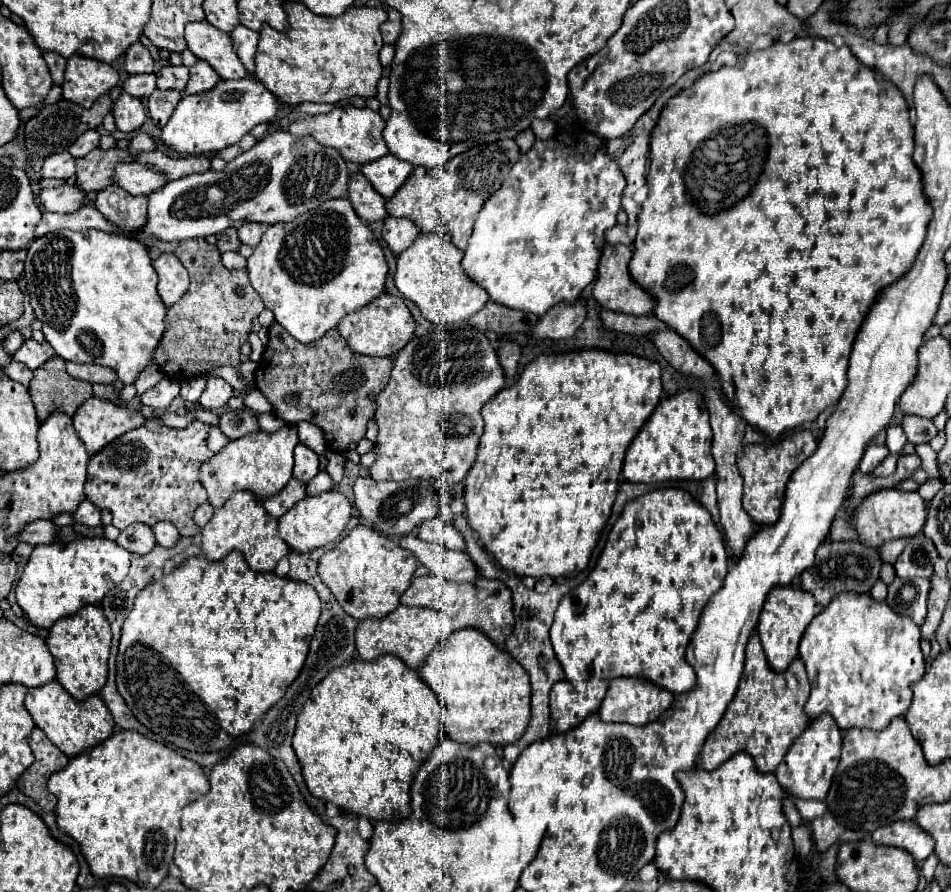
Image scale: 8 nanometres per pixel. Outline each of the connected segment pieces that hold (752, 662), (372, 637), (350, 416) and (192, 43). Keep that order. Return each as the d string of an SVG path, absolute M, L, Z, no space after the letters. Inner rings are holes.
M751 634L747 642L747 658L743 678L737 686L735 698L727 706L721 722L707 736L701 750L701 768L715 770L725 760L737 752L747 752L753 756L759 772L773 772L789 750L791 742L807 728L809 716L803 706L809 698L811 684L807 680L805 664L801 658L795 658L785 672L775 672L769 668L761 640L757 634Z
M399 604L395 612L383 616L383 618L367 618L361 620L357 626L357 654L363 660L373 660L383 654L395 654L399 656L407 666L419 668L427 654L435 648L435 644L445 642L449 634L453 632L451 620L433 608L411 608L405 604Z
M273 322L269 326L269 344L255 370L257 390L273 404L275 414L287 424L307 420L317 424L331 450L345 452L351 442L365 438L367 422L375 414L375 400L389 382L393 358L375 358L353 352L337 330L329 330L323 338L301 344L289 332ZM297 394L297 404L287 404L285 396Z
M207 20L185 26L187 48L201 60L207 60L223 80L247 76L247 70L233 50L227 32L217 30Z

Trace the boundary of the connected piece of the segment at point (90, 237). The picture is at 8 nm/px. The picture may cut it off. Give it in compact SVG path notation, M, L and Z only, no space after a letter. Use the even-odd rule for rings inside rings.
M63 228L49 232L31 242L25 262L25 280L35 318L41 322L45 340L53 346L57 356L71 362L109 366L123 384L135 382L159 344L165 318L165 304L157 294L157 272L141 240L101 230L73 232Z

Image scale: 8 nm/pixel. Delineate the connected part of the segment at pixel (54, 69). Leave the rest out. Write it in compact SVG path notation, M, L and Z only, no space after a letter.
M45 52L45 62L51 70L51 76L53 76L53 82L55 84L63 84L63 72L65 72L65 58L61 54L55 54L55 52Z

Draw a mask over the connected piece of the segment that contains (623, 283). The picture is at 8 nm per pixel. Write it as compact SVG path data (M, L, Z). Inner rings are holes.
M605 244L603 248L603 254L601 254L601 260L599 260L599 278L595 282L595 288L593 288L593 296L595 300L607 308L607 310L613 310L613 312L621 312L621 314L631 314L631 316L651 316L655 312L655 298L651 298L651 294L647 294L641 286L635 284L635 280L631 278L627 266L629 266L629 260L631 260L633 252L631 248L627 246L619 246L619 248L611 248L609 244Z

